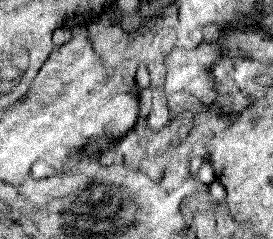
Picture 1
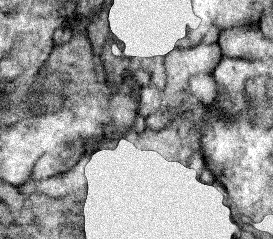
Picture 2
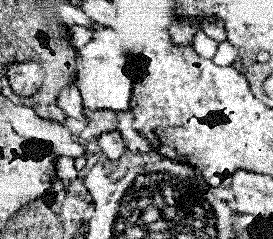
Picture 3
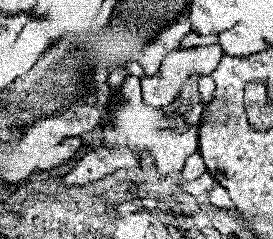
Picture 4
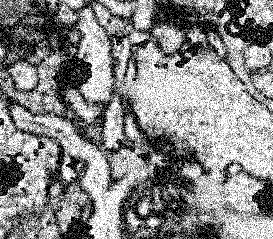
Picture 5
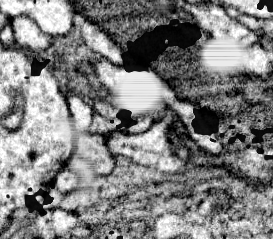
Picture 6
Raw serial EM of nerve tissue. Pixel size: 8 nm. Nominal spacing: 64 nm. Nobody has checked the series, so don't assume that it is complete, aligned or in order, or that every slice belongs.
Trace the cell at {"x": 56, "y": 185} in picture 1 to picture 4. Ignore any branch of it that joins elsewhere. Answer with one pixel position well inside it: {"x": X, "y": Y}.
{"x": 96, "y": 164}

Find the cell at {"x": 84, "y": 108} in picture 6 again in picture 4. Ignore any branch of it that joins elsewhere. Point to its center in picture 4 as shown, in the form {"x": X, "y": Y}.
{"x": 193, "y": 117}

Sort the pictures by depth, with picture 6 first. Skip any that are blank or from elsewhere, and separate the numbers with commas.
6, 4, 2, 1, 5, 3

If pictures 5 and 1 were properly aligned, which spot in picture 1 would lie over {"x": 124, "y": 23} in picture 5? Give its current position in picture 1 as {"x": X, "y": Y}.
{"x": 148, "y": 23}

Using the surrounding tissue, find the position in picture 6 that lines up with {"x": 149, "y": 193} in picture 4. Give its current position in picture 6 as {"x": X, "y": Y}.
{"x": 123, "y": 193}

